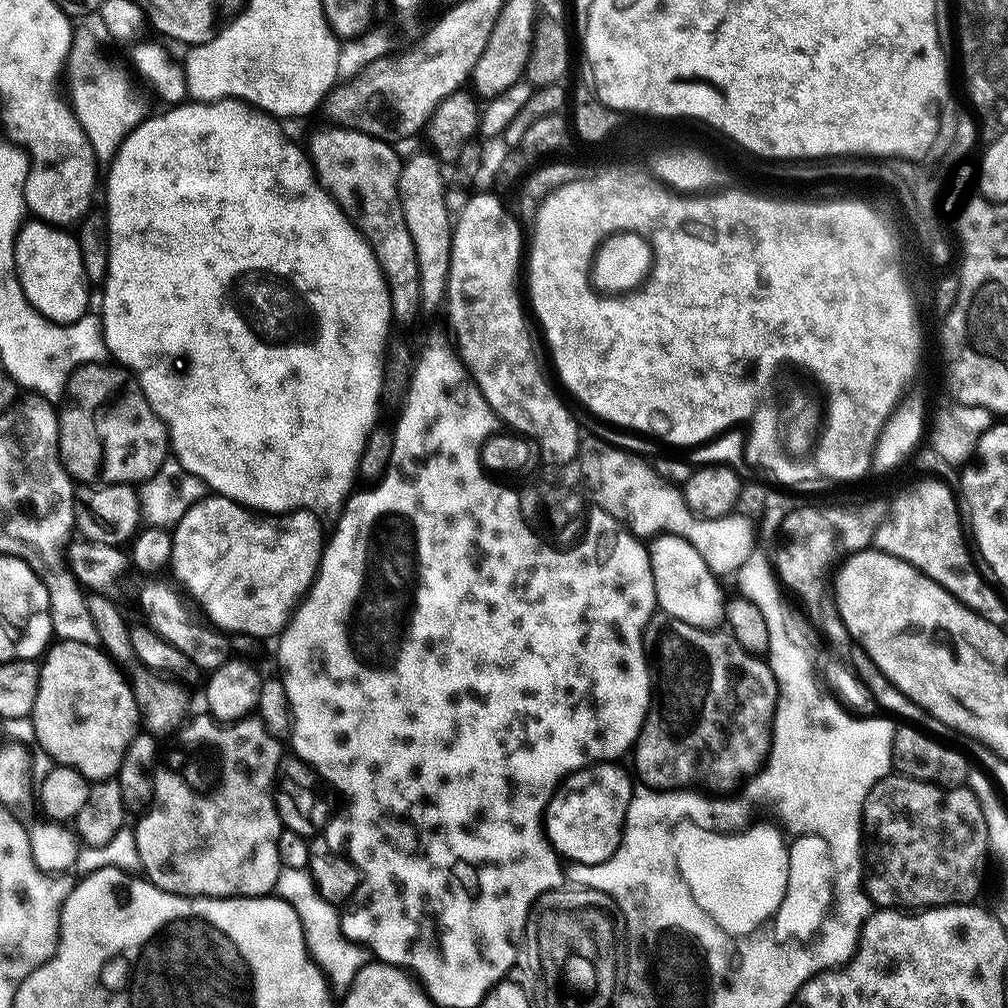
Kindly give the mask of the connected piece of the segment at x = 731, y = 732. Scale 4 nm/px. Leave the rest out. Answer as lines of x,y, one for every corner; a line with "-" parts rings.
663,614
653,615
651,622
648,623
648,625
646,626
646,630
644,631
644,652
648,656
648,670
652,674
652,701
650,702
650,706
648,707
648,713
646,714
646,718
644,719
642,730
638,734
636,743
630,752
630,757
632,756
633,762
636,763
637,773
635,772
635,775
638,777
638,780
638,775
640,775
639,783
643,785
643,787
658,788
661,790
688,790
691,789
693,786
703,786
705,789
728,788
724,790
730,790
733,789
730,787
732,787
734,784
738,783
737,785
739,785
743,778
746,778
751,774
758,772
764,761
768,759
768,751
772,748
772,719
774,718
774,714
776,713
776,679
774,678
774,674
770,670
767,659
761,658
759,655
757,655
757,653
746,651
745,648
741,646
740,643
735,640
735,638
732,637
731,631
720,631
721,630
717,630
716,628
699,628
698,626
690,626
690,622
682,622
678,618
674,618
673,616
665,616

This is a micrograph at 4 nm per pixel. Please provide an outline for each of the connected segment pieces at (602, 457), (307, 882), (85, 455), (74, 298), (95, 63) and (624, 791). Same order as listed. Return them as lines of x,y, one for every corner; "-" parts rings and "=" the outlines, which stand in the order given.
585,435
580,442
579,464
593,504
620,521
635,536
655,538
667,534
682,537
684,543
698,553
700,560
706,562
709,573
736,573
754,550
755,544
752,543
756,536
752,533
752,524
748,521
751,519
747,515
729,514
716,520
705,520
703,516
694,515
684,500
683,491
657,475
648,460
639,460
596,436
=
281,868
274,892
281,900
294,906
294,914
298,914
298,918
302,922
302,930
308,943
308,953
323,969
329,985
336,990
339,988
351,989
352,985
356,983
360,971
370,962
370,953
367,948
344,937
337,905
326,902
326,898
322,898
322,894
318,894
312,876
306,870
=
101,362
99,364
84,364
68,380
68,390
66,393
67,403
59,409
60,429
58,430
58,446
60,447
60,460
64,463
64,469
68,471
73,481
84,486
92,486
97,482
102,484
130,484
139,486
153,476
170,456
170,441
168,438
168,427
164,425
164,419
150,406
146,394
140,389
140,384
135,376
126,368
121,368
112,362
=
35,218
25,221
16,236
15,266
27,300
47,320
73,324
87,315
90,285
82,264
81,248
71,231
=
73,31
66,65
66,88
70,93
72,110
84,128
97,161
111,162
125,138
146,118
146,111
132,97
123,72
115,68
106,57
99,56
99,52
95,38
88,31
=
616,762
579,768
560,783
544,811
544,833
556,855
573,864
601,864
618,850
624,833
633,777

